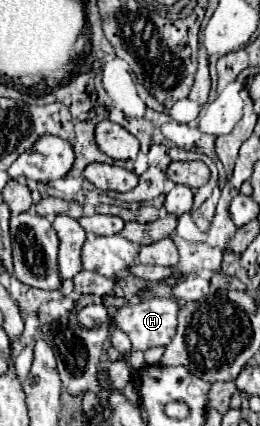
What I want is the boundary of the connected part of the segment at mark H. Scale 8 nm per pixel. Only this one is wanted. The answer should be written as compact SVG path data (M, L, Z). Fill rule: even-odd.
M152 298L138 304L124 304L116 310L116 328L130 336L132 350L148 350L168 344L178 326L182 302L174 298Z

